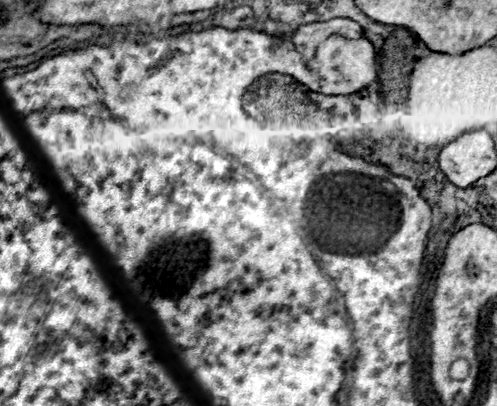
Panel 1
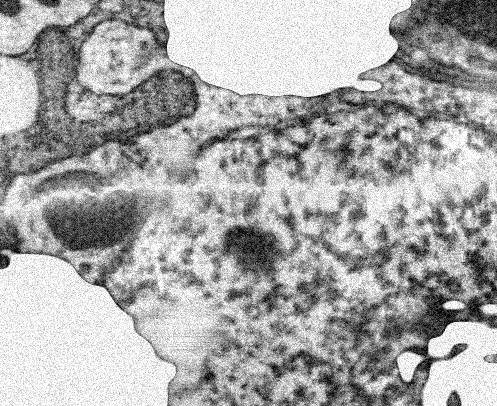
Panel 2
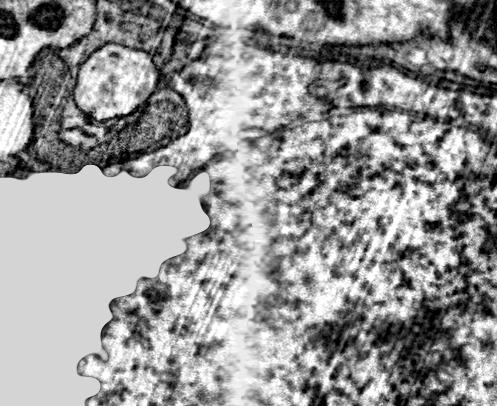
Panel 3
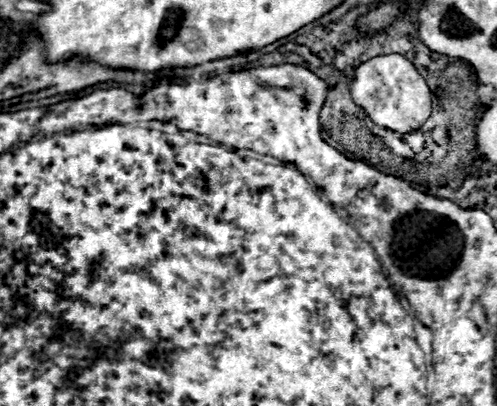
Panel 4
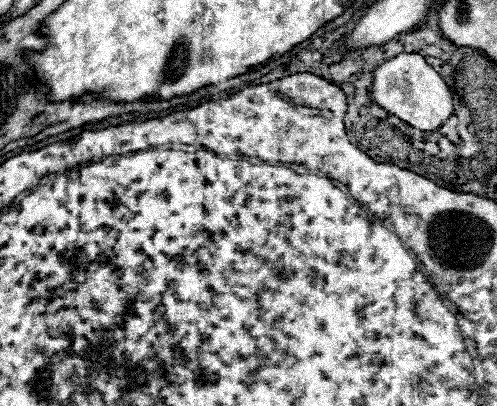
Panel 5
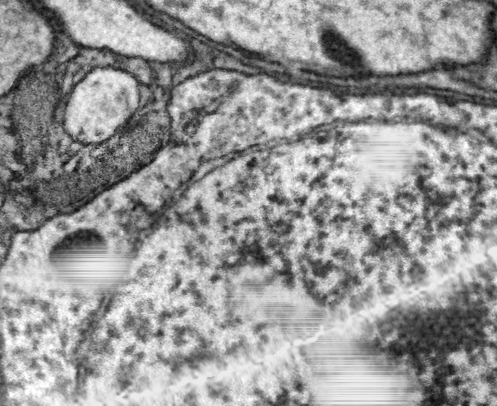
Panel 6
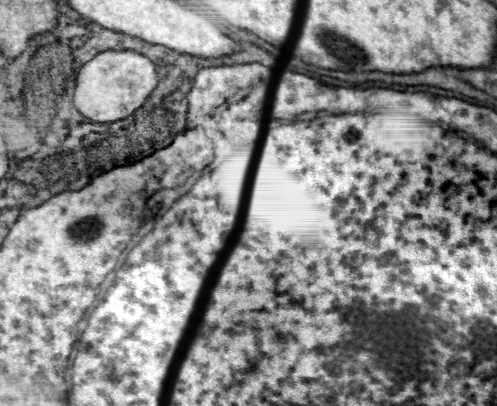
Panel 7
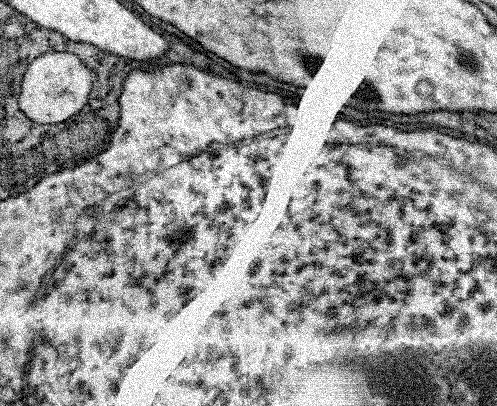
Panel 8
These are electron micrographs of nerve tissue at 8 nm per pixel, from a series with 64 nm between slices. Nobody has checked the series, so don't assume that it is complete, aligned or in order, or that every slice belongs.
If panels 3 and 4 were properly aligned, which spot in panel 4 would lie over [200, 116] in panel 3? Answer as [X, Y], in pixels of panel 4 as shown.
[303, 122]

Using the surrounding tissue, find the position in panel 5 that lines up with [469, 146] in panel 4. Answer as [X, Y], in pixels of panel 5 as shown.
[492, 135]

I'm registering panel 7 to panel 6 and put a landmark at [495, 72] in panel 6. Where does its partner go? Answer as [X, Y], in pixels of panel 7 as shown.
[486, 73]

